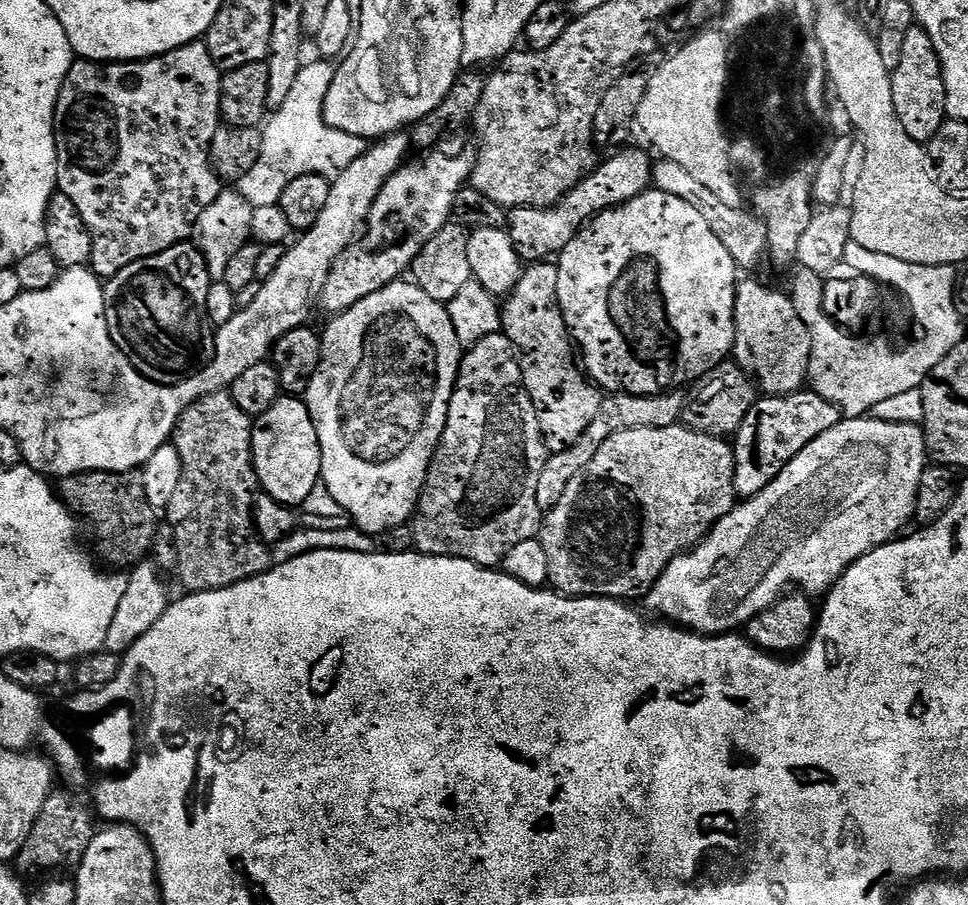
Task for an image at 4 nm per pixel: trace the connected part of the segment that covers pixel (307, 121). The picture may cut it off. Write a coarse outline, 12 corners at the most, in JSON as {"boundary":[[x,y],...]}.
{"boundary":[[305,63],[238,182],[253,209],[294,178],[335,178],[369,141],[324,117],[337,65]]}

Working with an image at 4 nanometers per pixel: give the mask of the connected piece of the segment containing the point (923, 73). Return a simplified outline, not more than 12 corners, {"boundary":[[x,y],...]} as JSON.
{"boundary":[[914,26],[890,75],[894,114],[927,145],[944,125],[938,50]]}

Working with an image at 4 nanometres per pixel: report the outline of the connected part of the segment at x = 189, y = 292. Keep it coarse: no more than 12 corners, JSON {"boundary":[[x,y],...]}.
{"boundary":[[195,243],[104,284],[110,338],[147,380],[212,361],[213,282]]}

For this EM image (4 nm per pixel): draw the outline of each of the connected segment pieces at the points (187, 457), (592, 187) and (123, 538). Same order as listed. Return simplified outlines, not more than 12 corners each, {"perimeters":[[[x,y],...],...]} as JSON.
{"perimeters":[[[231,391],[180,415],[166,520],[189,593],[260,576],[253,417]],[[624,146],[550,208],[514,208],[521,260],[564,251],[593,216],[653,187],[653,157]],[[79,472],[58,495],[92,523],[99,559],[131,570],[158,523],[143,475]]]}

